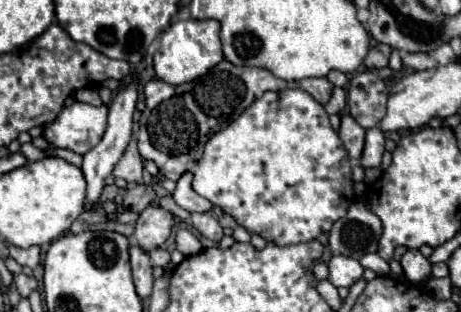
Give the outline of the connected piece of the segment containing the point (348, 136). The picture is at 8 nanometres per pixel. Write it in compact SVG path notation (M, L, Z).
M351 115L341 117L341 129L339 137L349 153L349 159L361 159L363 155L363 145L365 145L365 129L353 121Z

